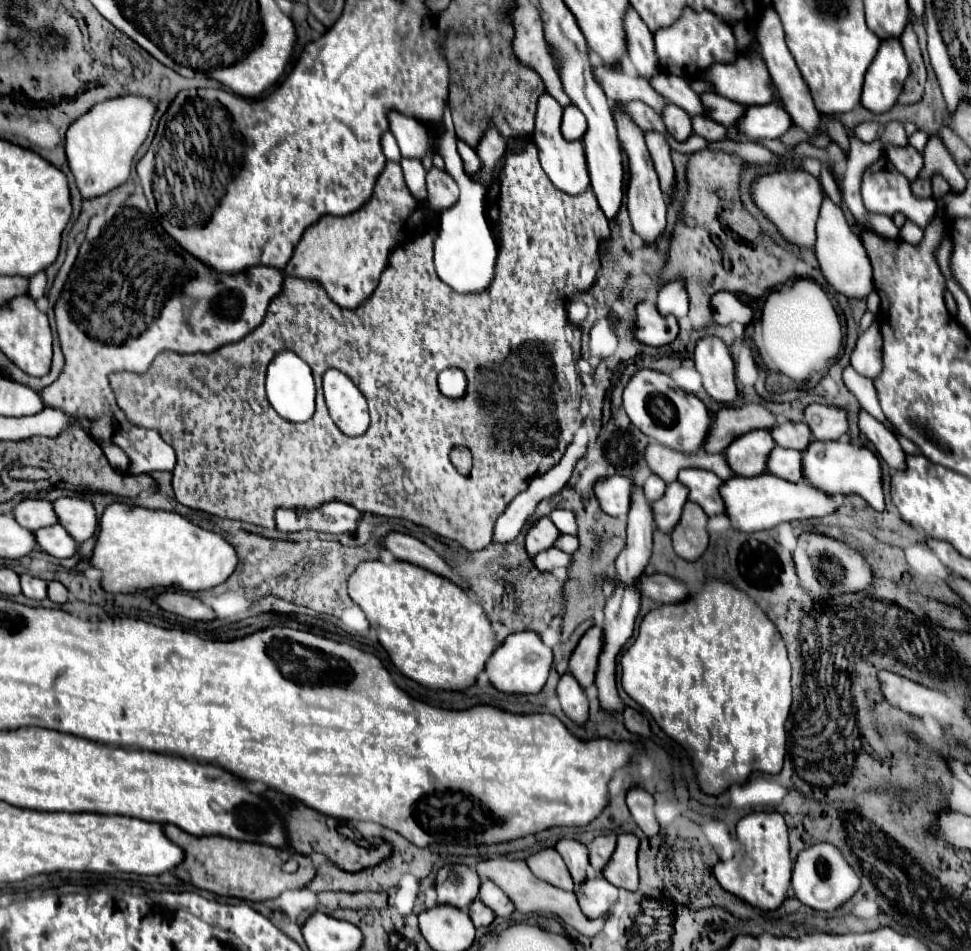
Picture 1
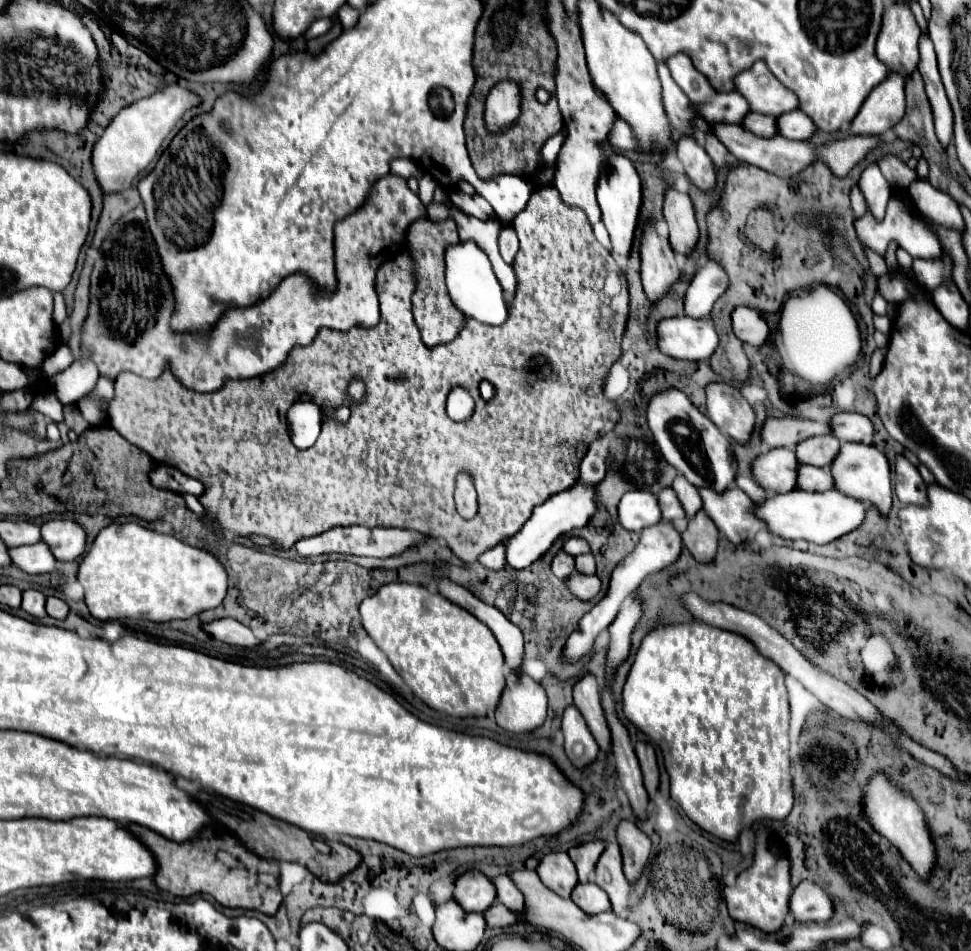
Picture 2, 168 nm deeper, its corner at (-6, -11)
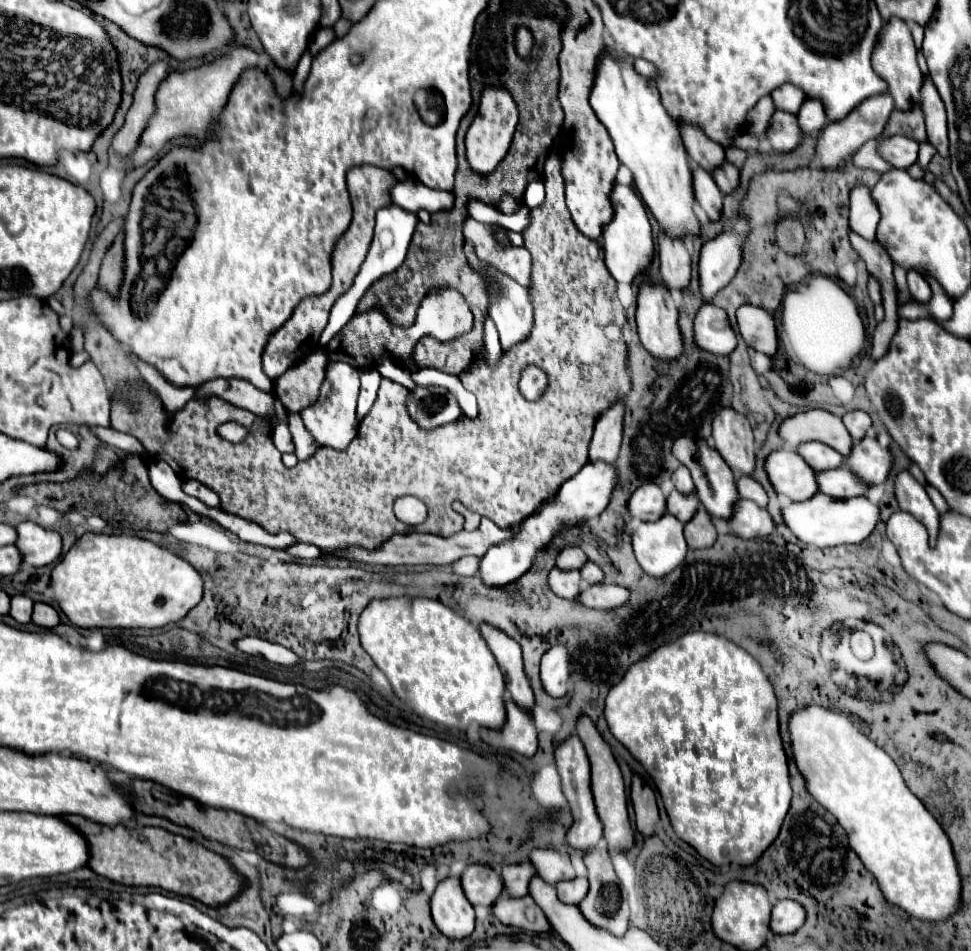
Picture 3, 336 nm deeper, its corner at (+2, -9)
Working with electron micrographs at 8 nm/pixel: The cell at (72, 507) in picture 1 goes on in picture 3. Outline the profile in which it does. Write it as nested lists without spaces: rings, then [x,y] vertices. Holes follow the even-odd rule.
[[[20,523],[16,547],[24,553],[24,563],[34,567],[44,567],[60,559],[62,555],[62,535],[58,531],[44,529],[36,523]]]

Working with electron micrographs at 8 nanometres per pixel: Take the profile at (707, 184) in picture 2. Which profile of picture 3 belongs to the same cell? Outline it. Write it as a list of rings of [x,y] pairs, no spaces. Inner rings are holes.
[[[698,165],[692,167],[692,181],[694,181],[694,197],[704,207],[708,219],[716,221],[722,211],[722,193],[718,185],[714,183],[712,175],[708,175],[708,171],[700,169]]]

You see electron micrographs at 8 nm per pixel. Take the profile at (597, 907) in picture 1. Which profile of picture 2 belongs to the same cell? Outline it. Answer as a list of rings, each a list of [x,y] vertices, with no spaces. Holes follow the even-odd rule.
[[[578,883],[572,889],[570,897],[582,911],[588,911],[590,915],[610,911],[610,901],[608,895],[596,885],[596,883]]]

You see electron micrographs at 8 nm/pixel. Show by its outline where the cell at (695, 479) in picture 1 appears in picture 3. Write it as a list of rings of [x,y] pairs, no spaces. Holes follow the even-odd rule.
[[[748,499],[736,501],[734,513],[730,519],[726,519],[726,525],[730,527],[730,533],[738,539],[764,537],[764,535],[770,535],[774,527],[768,511]]]

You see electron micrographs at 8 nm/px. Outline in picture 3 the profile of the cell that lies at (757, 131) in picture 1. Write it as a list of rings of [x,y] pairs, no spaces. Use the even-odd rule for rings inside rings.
[[[806,99],[806,101],[802,103],[796,119],[798,119],[800,131],[808,135],[808,133],[814,133],[814,131],[818,133],[818,131],[822,129],[822,125],[824,125],[824,119],[826,119],[826,117],[824,117],[824,109],[822,109],[820,101],[810,101],[810,99]]]

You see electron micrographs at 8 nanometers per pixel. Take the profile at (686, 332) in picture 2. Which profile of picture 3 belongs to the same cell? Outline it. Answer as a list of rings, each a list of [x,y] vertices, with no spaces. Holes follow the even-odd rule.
[[[706,303],[694,317],[694,343],[710,353],[728,355],[736,347],[736,335],[724,309]]]

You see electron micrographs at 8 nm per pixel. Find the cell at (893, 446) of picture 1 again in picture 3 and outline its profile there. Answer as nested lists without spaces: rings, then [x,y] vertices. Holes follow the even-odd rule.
[[[906,469],[896,475],[894,493],[896,493],[896,501],[898,501],[900,509],[908,511],[918,521],[922,521],[930,529],[930,537],[934,539],[938,535],[938,517],[940,517],[940,513],[932,505],[932,501],[928,497],[928,493],[924,491],[924,487]]]

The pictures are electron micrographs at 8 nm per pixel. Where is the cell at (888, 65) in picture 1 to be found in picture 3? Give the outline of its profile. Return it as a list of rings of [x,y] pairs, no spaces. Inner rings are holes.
[[[880,93],[880,95],[874,95],[874,97],[864,99],[864,101],[862,101],[854,111],[850,111],[844,119],[826,125],[826,127],[822,129],[820,139],[818,139],[818,145],[816,145],[816,157],[820,159],[822,167],[826,167],[826,169],[838,169],[838,167],[844,165],[844,161],[848,161],[866,141],[876,139],[876,137],[884,131],[884,125],[886,125],[886,121],[888,121],[892,109],[894,109],[894,99],[890,97],[890,93]]]

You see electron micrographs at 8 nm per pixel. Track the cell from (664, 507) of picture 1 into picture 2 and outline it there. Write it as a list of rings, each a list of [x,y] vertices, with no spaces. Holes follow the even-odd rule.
[[[682,475],[674,479],[674,491],[678,493],[678,499],[686,511],[686,517],[690,519],[692,515],[696,515],[696,511],[702,507],[702,499],[698,493],[698,487],[694,487],[692,483],[688,483]]]

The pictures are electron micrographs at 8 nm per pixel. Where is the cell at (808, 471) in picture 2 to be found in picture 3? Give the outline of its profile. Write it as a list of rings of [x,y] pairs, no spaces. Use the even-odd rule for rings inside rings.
[[[846,467],[832,469],[832,471],[818,471],[816,483],[822,493],[826,493],[830,497],[838,497],[838,499],[864,495],[868,489],[868,485],[858,481]]]

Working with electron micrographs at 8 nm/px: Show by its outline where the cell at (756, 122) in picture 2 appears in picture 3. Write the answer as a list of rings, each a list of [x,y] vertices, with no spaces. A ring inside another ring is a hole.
[[[776,111],[772,115],[766,135],[768,135],[768,141],[774,147],[774,151],[780,151],[780,153],[794,151],[802,139],[802,133],[796,125],[796,115],[784,113],[784,111]]]

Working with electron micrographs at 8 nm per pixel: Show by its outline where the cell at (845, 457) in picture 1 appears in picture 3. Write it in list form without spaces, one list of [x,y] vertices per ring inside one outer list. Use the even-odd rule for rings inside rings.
[[[864,437],[860,443],[854,443],[850,453],[844,457],[844,465],[864,483],[880,485],[886,481],[890,471],[892,457],[888,449],[880,447],[876,439]]]

